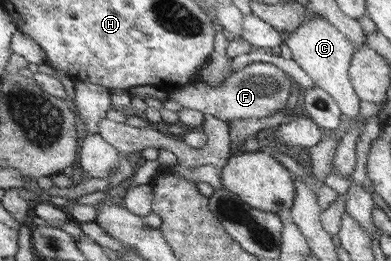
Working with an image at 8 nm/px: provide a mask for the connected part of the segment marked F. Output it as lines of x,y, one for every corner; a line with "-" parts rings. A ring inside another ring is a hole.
254,62
245,67
237,69
231,76
227,77
221,86
209,87
203,80
195,84
175,88
167,92
171,97
185,109
193,109
204,114
211,114
220,118
223,122
235,118
265,118
285,108
289,98
292,78
274,64
267,62

